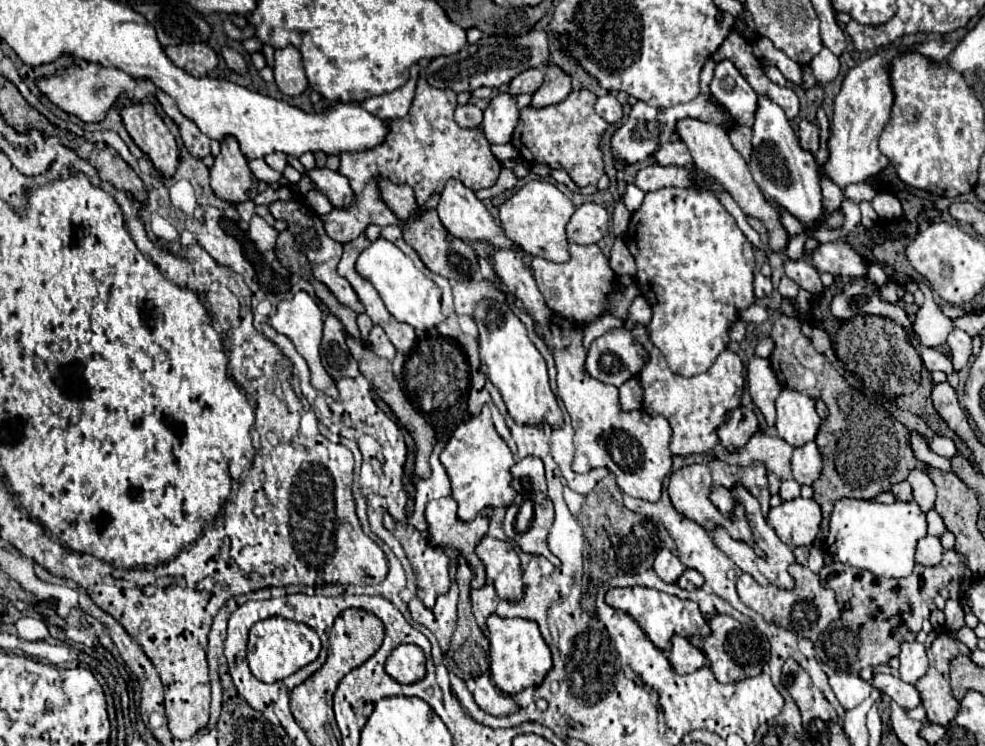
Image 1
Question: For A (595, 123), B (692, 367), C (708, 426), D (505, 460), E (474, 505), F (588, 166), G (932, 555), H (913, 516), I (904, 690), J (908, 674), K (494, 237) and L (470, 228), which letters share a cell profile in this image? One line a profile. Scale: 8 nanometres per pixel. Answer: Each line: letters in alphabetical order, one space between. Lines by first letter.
A F
B
C
D E
G
H
I
J
K L

